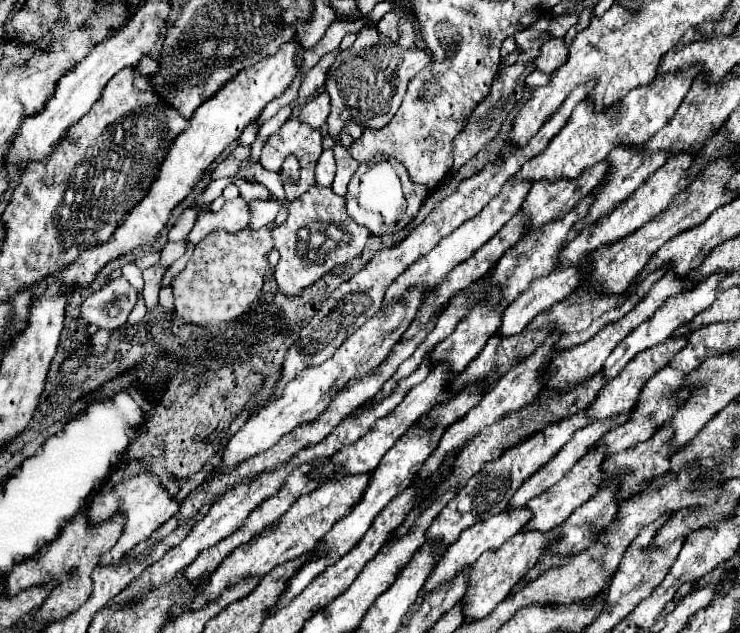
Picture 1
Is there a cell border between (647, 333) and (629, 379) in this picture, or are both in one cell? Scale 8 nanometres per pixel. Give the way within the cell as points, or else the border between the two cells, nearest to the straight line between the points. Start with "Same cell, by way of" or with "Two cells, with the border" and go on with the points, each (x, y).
Two cells, with the border (607, 381), (616, 379), (616, 376), (619, 376), (620, 372), (624, 371), (626, 364), (635, 359), (640, 352), (675, 336)

